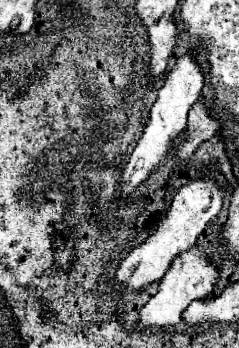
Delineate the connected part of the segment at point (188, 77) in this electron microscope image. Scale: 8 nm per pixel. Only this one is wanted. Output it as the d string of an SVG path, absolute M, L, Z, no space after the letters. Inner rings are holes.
M192 52L182 54L176 60L174 68L166 74L164 86L158 90L158 98L150 110L150 122L148 122L140 142L136 144L132 158L128 160L128 164L124 164L124 176L120 176L120 200L124 200L124 196L138 196L142 184L148 180L148 174L166 160L170 142L174 136L180 134L180 130L186 128L188 110L198 100L202 86L204 86L204 72L202 72L196 56Z

